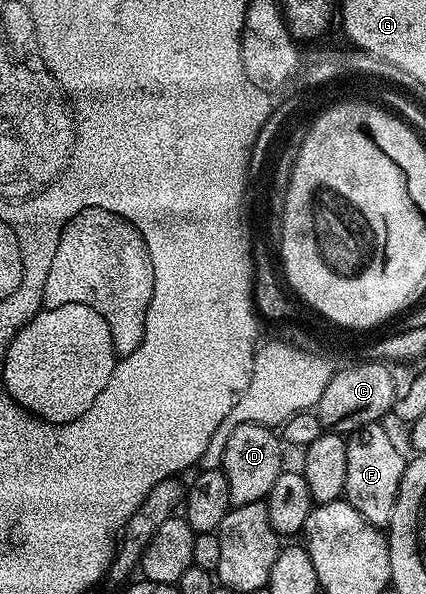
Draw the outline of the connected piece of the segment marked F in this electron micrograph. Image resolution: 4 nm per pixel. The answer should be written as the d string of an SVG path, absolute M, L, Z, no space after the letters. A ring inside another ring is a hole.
M381 423L364 425L346 438L345 487L343 497L365 517L369 524L390 526L393 507L397 503L397 491L401 487L401 475L407 461L388 428Z

